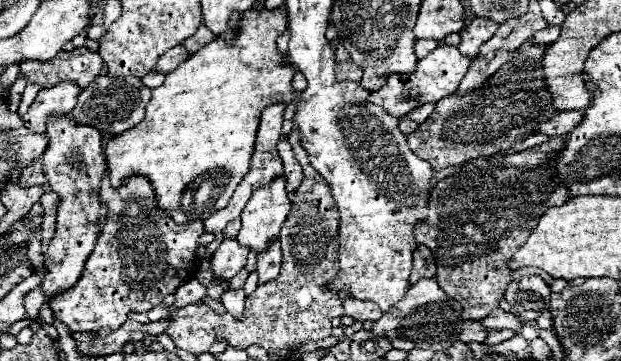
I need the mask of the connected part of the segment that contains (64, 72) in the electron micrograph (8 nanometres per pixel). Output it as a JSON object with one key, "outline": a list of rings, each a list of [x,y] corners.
{"outline":[[[78,47],[74,51],[60,51],[58,57],[50,61],[24,61],[20,65],[20,73],[26,75],[28,81],[36,81],[42,87],[58,85],[62,81],[74,81],[80,87],[90,85],[102,73],[102,57],[92,53],[86,47]]]}

